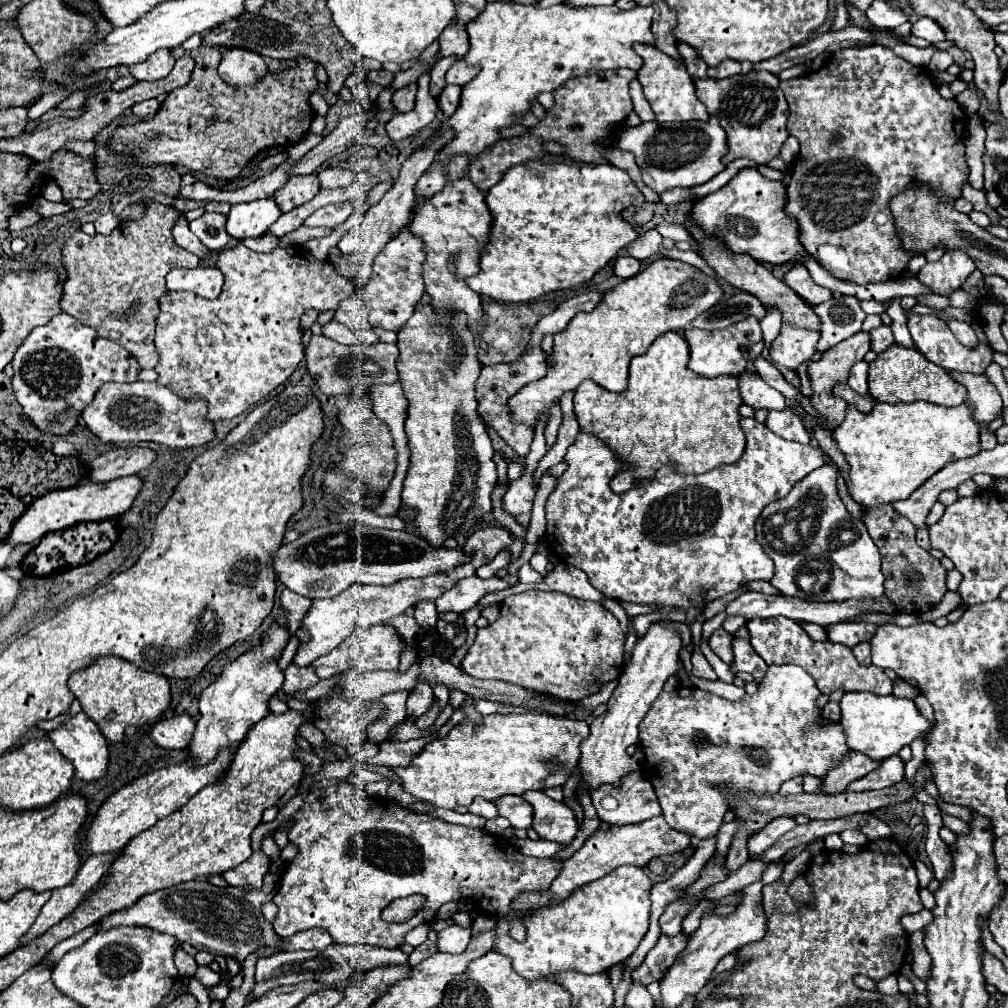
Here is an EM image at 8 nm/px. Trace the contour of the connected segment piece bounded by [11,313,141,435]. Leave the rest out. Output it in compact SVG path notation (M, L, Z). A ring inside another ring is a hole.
M67 313L55 315L55 319L51 319L49 325L33 329L23 341L23 345L17 349L11 365L15 371L13 393L17 397L17 403L21 405L23 415L29 419L29 423L45 435L69 435L75 429L79 415L93 401L97 389L103 383L109 383L109 381L133 383L137 381L137 375L141 371L141 365L125 347L99 337L95 329L83 325L81 321L77 321Z

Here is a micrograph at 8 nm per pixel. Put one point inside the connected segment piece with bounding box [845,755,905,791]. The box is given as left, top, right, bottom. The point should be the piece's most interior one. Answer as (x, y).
(891, 770)

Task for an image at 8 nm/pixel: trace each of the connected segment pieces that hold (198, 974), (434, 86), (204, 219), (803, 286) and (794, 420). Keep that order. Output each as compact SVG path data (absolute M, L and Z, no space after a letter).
M199 967L193 975L197 981L201 981L205 987L213 987L219 983L219 975L215 971L211 971L209 967Z
M443 57L443 59L439 59L439 63L435 63L435 67L431 71L431 95L435 99L439 99L443 87L445 87L445 73L453 63L455 63L455 57Z
M203 213L199 219L189 221L189 229L205 243L211 251L221 251L229 243L229 235L225 231L225 215L219 213Z
M803 263L793 265L793 269L785 275L785 283L787 283L799 297L803 297L803 299L805 299L807 303L811 303L811 305L819 305L819 303L831 299L831 291L825 289L825 287L819 287L819 285L811 279L811 275L809 275L809 271L807 271L807 267L805 267Z
M769 411L767 417L767 427L779 435L781 439L787 441L797 441L797 443L809 443L809 433L803 427L801 419L797 415L791 415L791 411Z

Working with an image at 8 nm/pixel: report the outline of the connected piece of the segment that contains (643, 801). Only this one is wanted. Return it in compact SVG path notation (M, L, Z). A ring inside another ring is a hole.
M639 771L625 775L621 787L603 785L601 789L595 789L595 793L591 793L591 799L599 819L605 821L607 825L635 825L661 813L653 785ZM607 795L615 795L617 809L613 811L603 809L601 799Z

